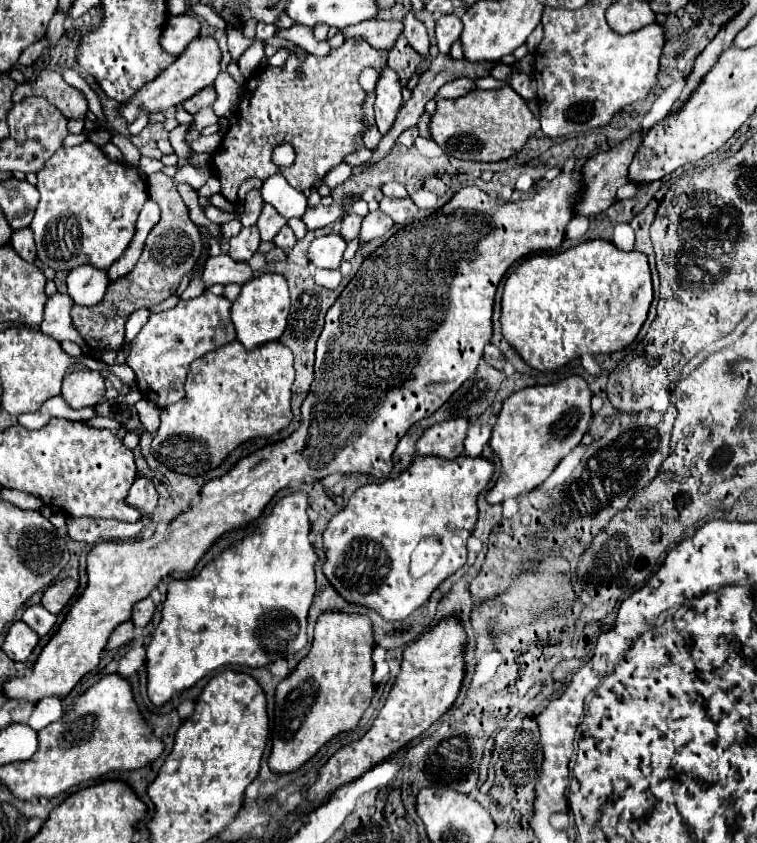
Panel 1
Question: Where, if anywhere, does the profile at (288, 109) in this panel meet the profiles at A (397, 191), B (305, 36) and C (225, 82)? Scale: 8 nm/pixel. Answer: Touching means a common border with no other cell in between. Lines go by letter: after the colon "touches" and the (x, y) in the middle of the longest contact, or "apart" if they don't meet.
A: apart
B: touches (319, 56)
C: touches (238, 100)

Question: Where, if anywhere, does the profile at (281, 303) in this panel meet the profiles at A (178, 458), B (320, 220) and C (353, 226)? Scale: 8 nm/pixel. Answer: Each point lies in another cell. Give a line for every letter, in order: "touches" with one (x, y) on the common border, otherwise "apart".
A: touches (255, 347)
B: apart
C: apart

